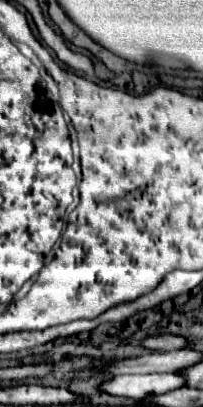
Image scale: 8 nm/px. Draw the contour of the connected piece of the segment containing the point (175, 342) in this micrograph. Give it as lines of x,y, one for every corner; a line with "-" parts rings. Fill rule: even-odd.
165,333
165,335
157,335
157,337
145,339
143,347
155,349
155,351
173,351
173,349
179,349
179,347
187,347
187,339
181,337
181,335

